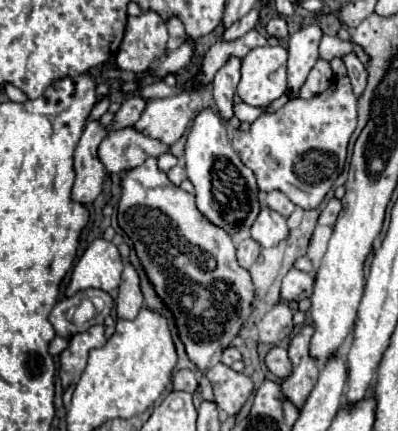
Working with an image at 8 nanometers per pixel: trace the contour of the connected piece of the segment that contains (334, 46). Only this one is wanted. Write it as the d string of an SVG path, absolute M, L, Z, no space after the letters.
M324 35L322 41L320 41L320 57L322 59L334 59L334 57L342 57L350 51L356 51L356 55L362 59L362 63L366 63L366 55L364 51L352 43L352 41L340 41L338 37L330 37L330 35Z

